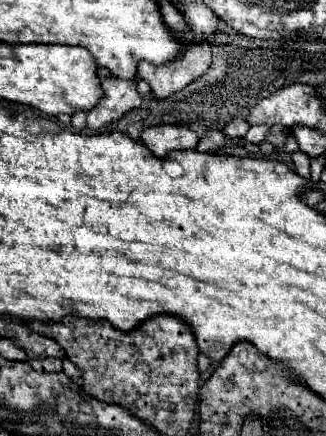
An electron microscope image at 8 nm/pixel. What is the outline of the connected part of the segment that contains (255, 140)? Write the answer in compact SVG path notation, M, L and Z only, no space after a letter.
M251 126L245 140L249 140L251 144L263 144L267 142L267 134L269 134L269 126Z

